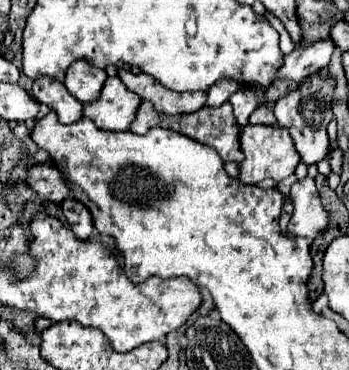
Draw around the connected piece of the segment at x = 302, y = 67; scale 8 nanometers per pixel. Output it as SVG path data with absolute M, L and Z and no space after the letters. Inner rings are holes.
M325 40L319 44L313 44L311 48L295 48L291 54L283 58L283 66L277 70L275 80L293 80L299 82L311 72L317 72L319 68L325 68L333 54L333 42Z

